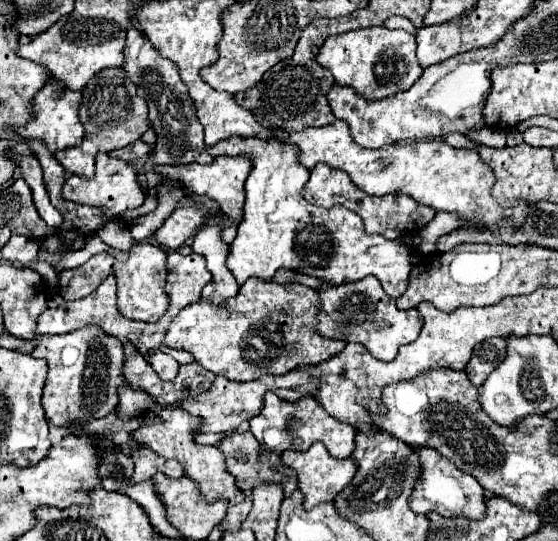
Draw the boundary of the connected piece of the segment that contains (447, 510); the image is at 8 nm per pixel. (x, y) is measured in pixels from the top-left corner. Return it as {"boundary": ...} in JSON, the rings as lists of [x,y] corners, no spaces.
{"boundary":[[[414,445],[414,449],[420,455],[420,477],[418,477],[416,487],[410,495],[410,509],[414,513],[426,515],[430,511],[436,511],[442,517],[454,517],[454,515],[464,515],[468,519],[484,517],[484,513],[486,513],[484,489],[472,475],[462,473],[450,459],[444,459],[432,447]]]}

